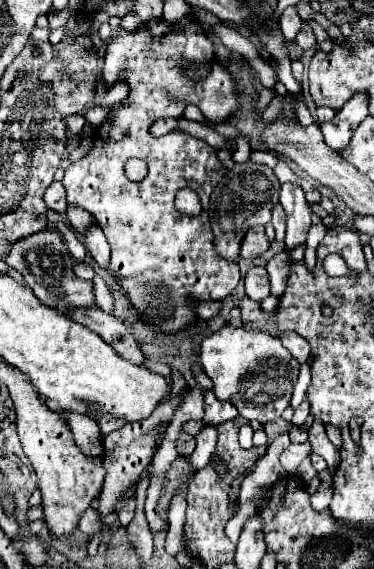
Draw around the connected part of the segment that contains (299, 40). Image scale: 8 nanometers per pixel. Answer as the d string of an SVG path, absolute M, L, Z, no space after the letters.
M307 21L303 23L303 29L297 33L295 43L297 43L301 49L311 49L311 47L315 47L315 35L313 35L313 29L311 29L311 25L309 25Z

